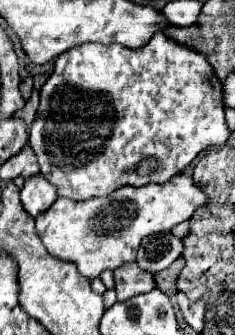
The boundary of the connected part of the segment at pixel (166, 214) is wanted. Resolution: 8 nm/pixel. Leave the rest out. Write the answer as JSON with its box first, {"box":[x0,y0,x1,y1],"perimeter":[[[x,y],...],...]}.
{"box":[36,174,208,280],"perimeter":[[[178,174],[170,182],[164,182],[164,184],[150,184],[150,186],[140,186],[140,188],[124,186],[102,198],[90,198],[82,202],[76,202],[70,198],[58,198],[44,214],[36,218],[36,232],[42,244],[46,246],[46,250],[54,258],[74,262],[78,266],[78,272],[84,278],[92,280],[100,276],[102,270],[114,270],[126,262],[134,262],[138,244],[144,236],[158,234],[158,232],[170,232],[176,224],[188,220],[200,206],[206,206],[206,204],[208,204],[208,196],[194,184],[192,176]]]}

